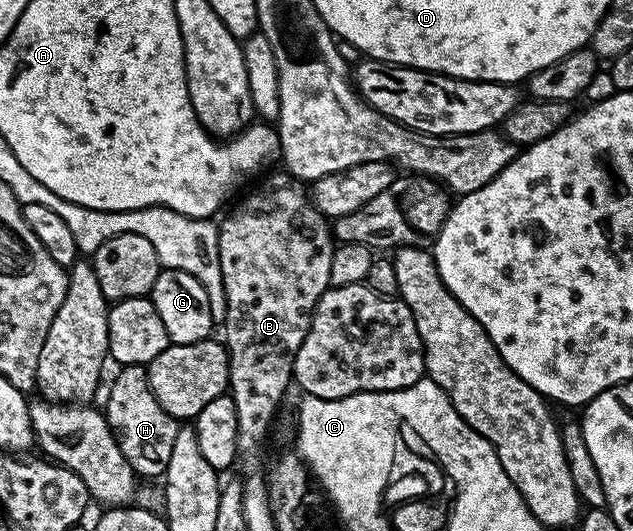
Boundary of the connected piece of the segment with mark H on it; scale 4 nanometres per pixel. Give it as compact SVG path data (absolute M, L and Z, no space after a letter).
M122 366L109 387L109 400L103 406L103 414L121 447L123 457L133 466L138 476L164 476L167 461L171 461L171 449L175 449L178 420L172 419L159 405L149 384L149 372L144 366Z

